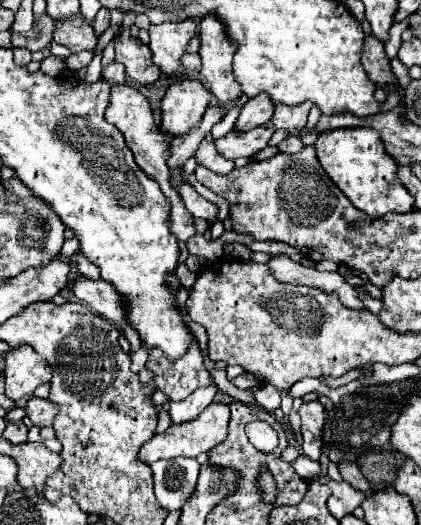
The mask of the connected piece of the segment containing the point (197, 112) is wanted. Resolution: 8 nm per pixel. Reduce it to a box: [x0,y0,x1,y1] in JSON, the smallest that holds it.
[162,76,212,136]

